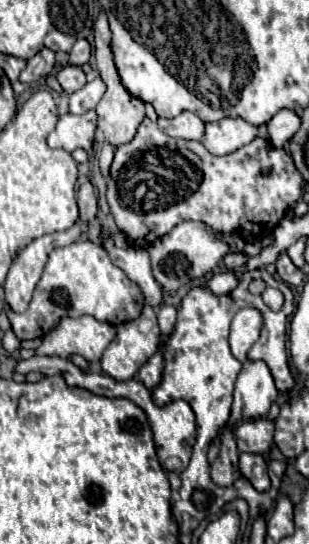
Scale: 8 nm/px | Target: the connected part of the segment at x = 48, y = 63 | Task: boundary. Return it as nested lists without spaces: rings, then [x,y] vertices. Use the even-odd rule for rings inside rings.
[[[45,49],[45,51],[39,51],[33,59],[27,61],[27,67],[25,71],[21,73],[21,79],[27,81],[27,79],[33,79],[33,77],[47,77],[49,73],[53,73],[53,67],[55,67],[55,53]]]

